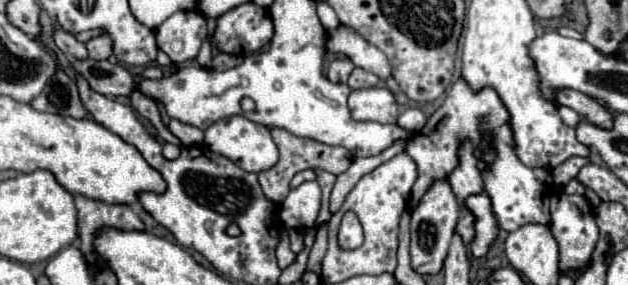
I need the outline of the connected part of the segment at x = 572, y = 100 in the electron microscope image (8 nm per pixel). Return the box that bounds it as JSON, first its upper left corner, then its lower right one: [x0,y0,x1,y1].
[556,89,612,129]

